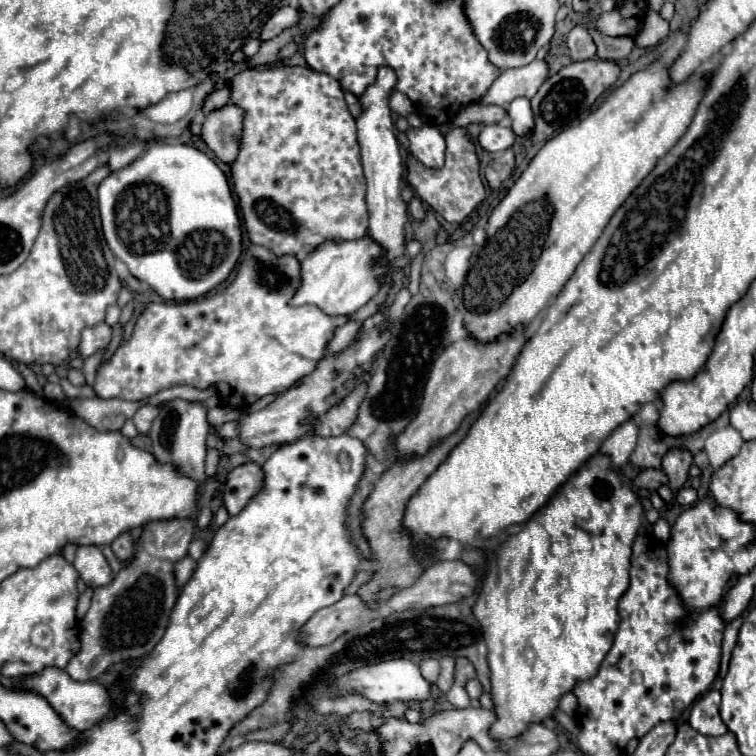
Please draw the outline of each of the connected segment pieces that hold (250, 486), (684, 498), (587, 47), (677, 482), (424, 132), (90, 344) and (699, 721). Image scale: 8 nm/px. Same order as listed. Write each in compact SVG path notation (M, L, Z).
M247 462L231 470L223 484L223 502L231 516L239 514L265 486L265 474L261 464Z
M681 488L675 496L675 500L681 504L681 506L691 506L695 500L697 500L697 492L693 488Z
M573 26L573 30L567 36L567 48L573 60L589 60L597 56L597 46L583 26Z
M673 448L663 456L663 470L669 476L669 488L673 492L677 492L685 484L691 462L693 462L693 454L683 448Z
M421 126L421 128L409 128L409 150L417 160L425 166L443 166L443 154L445 154L445 142L443 134L435 126Z
M101 322L101 324L97 324L93 328L85 328L81 332L81 340L79 340L77 352L79 352L81 358L89 358L99 348L109 346L109 340L111 340L111 326Z
M709 690L705 696L701 696L691 710L691 718L689 724L705 734L705 736L721 736L727 732L727 726L723 724L721 716L719 716L719 702L721 702L721 694L719 690Z

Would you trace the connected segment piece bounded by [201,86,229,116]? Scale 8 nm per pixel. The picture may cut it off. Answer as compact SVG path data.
M219 86L219 88L215 88L215 92L211 92L211 94L207 96L207 100L203 102L201 112L207 116L209 112L219 110L219 108L225 106L227 102L229 102L229 86Z

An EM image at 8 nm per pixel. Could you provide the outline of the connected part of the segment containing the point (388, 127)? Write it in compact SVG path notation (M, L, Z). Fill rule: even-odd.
M379 66L377 78L371 86L365 88L361 96L357 96L361 114L357 122L357 142L361 146L361 162L367 180L367 210L369 210L369 234L385 248L383 258L393 262L399 254L405 252L405 234L403 226L407 222L407 204L401 198L403 186L403 166L399 154L399 142L395 138L389 96L397 84L397 74L389 66Z

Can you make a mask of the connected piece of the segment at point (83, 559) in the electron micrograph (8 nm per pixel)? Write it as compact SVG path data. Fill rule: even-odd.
M79 546L73 566L89 588L99 588L111 582L111 568L97 546Z

